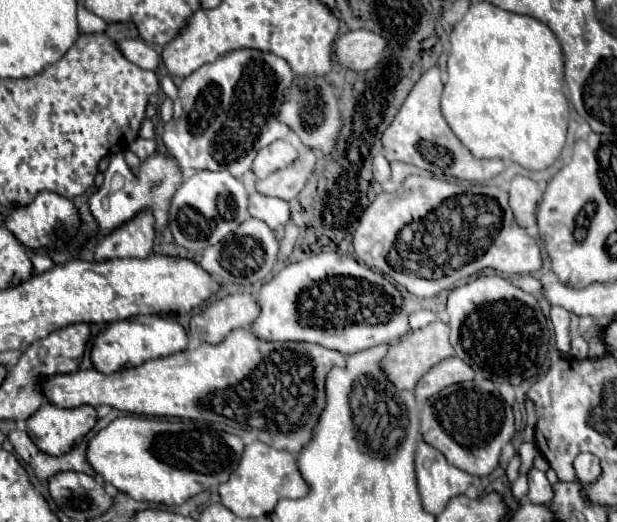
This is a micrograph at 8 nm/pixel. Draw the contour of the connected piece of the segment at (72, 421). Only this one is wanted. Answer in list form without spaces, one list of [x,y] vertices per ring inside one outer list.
[[[44,403],[34,415],[26,419],[26,433],[42,451],[62,455],[70,443],[84,437],[96,425],[96,411],[90,405],[62,409],[54,403]]]

